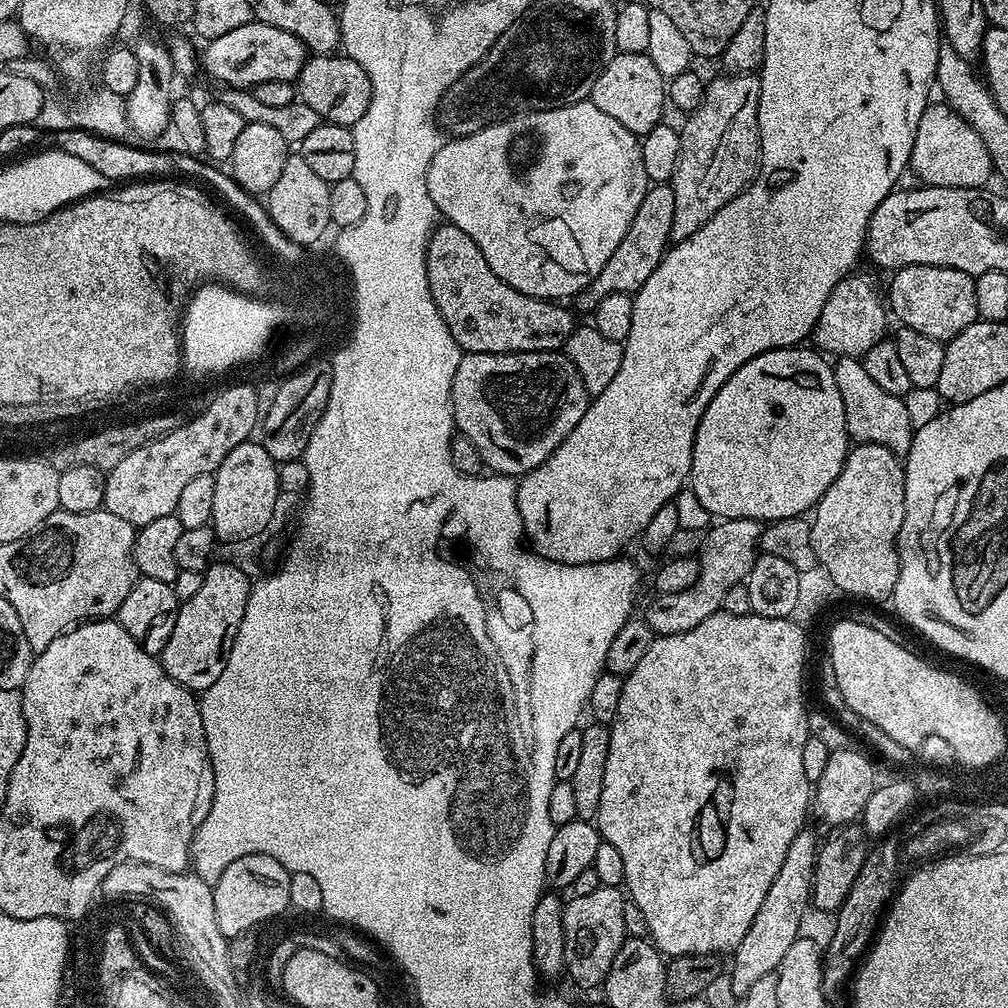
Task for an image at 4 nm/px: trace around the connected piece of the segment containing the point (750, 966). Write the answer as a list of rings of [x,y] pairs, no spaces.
[[[805,826],[796,835],[794,842],[790,842],[790,850],[786,850],[786,858],[782,858],[778,878],[770,882],[770,890],[766,890],[766,898],[762,898],[762,906],[758,906],[758,914],[754,914],[754,922],[750,922],[750,930],[746,930],[746,938],[742,938],[735,952],[731,953],[730,971],[737,998],[743,998],[753,982],[758,982],[765,974],[775,972],[786,950],[790,950],[790,946],[794,946],[802,934],[800,923],[804,920],[804,911],[810,908],[817,851],[818,839],[811,832],[811,827]]]

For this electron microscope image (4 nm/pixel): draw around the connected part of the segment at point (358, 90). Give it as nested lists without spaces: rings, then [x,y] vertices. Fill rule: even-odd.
[[[312,54],[309,55],[307,62],[302,66],[302,70],[294,81],[295,95],[305,104],[311,106],[319,114],[321,121],[329,124],[343,124],[351,126],[366,114],[366,106],[370,106],[370,78],[358,62],[354,62],[350,57],[343,54]]]

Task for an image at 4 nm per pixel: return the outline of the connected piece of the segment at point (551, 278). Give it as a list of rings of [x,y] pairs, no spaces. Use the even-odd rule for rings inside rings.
[[[591,99],[580,100],[576,104],[567,104],[561,108],[547,108],[541,112],[525,112],[507,120],[499,120],[496,124],[486,126],[469,136],[457,136],[449,139],[440,147],[438,154],[430,162],[430,170],[426,174],[426,190],[434,202],[437,213],[447,223],[458,226],[458,230],[470,234],[482,250],[486,262],[490,262],[490,270],[506,282],[514,290],[518,290],[527,296],[542,298],[543,300],[563,301],[563,296],[572,296],[575,292],[583,293],[592,280],[610,262],[610,254],[618,250],[618,242],[630,230],[630,222],[634,222],[634,214],[638,214],[638,206],[650,186],[646,166],[642,166],[642,154],[640,153],[640,140],[622,122],[610,118],[603,110],[598,110]]]

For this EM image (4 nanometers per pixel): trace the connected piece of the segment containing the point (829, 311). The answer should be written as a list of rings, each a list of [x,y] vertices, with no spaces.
[[[849,274],[843,276],[830,290],[830,298],[826,298],[826,306],[822,306],[822,314],[818,314],[818,322],[810,337],[811,343],[821,353],[832,358],[854,356],[862,358],[880,340],[885,339],[890,321],[890,312],[886,307],[883,295],[876,293],[876,288],[864,276]]]

